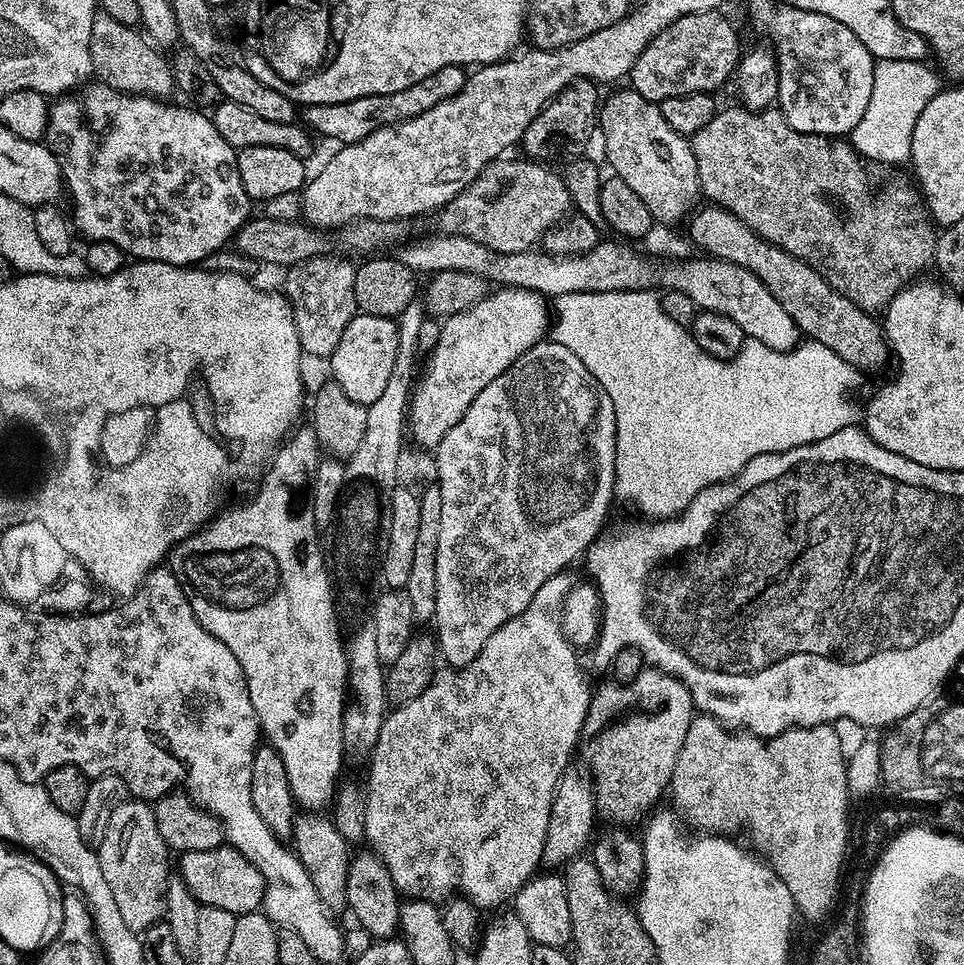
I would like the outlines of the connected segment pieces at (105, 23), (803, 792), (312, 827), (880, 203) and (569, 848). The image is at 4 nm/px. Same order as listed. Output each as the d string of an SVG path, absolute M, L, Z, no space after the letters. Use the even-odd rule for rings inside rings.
M96 15L94 26L90 26L90 58L95 79L119 92L168 98L171 92L177 91L169 57L149 43L136 28L114 22L109 16Z
M707 714L693 715L690 730L686 730L686 742L682 742L682 754L678 754L678 762L674 766L674 774L670 785L670 797L676 805L675 811L693 829L703 830L708 834L732 834L735 828L745 828L752 839L751 847L772 867L786 882L786 890L790 890L795 911L800 912L808 920L820 920L832 908L836 895L840 892L840 871L844 868L844 855L848 852L848 801L850 795L847 786L848 761L839 749L838 737L832 724L815 724L809 728L786 728L777 736L753 736L747 730L733 730Z
M316 810L301 811L292 821L290 844L296 857L302 862L302 866L306 866L306 874L310 874L310 882L314 882L314 890L318 890L318 898L322 898L329 912L343 913L348 907L346 874L350 859L350 845L342 838L342 834L338 834L335 822Z
M743 106L735 107L721 107L716 116L710 118L710 122L706 122L706 126L702 126L702 130L698 130L690 138L694 162L698 166L701 193L705 197L709 196L712 199L709 201L715 207L725 208L730 214L734 214L742 222L746 222L746 226L750 226L750 230L757 232L764 240L794 254L794 258L806 262L818 274L822 274L822 278L831 288L853 300L859 308L865 310L887 309L889 302L898 295L900 289L905 284L913 283L923 273L920 271L927 264L931 265L936 259L938 228L929 213L928 205L924 203L919 187L912 185L911 188L908 184L892 184L889 188L882 189L881 192L872 193L872 184L868 181L867 170L864 169L865 161L847 139L806 134L794 130L794 126L790 126L790 122L786 122L786 118L775 107L765 108L763 112L752 112Z
M583 762L569 763L568 769L556 787L556 793L550 806L550 822L546 826L546 842L542 846L541 865L548 870L563 869L589 847L593 839L592 827L598 821L596 810L596 791L592 785L592 771ZM548 867L548 868L547 868Z

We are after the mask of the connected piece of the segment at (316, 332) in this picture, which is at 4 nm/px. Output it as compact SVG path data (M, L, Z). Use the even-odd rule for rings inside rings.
M336 254L315 256L291 265L284 276L282 295L292 308L292 317L298 330L300 347L312 356L330 358L342 342L342 330L358 314L354 298L354 274L357 265L348 260L339 260Z

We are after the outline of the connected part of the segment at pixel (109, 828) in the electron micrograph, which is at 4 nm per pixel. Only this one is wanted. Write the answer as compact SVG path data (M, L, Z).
M130 798L118 806L111 814L96 853L102 876L121 911L122 922L137 934L159 923L165 917L170 849L165 846L162 834L158 831L151 805L139 798Z

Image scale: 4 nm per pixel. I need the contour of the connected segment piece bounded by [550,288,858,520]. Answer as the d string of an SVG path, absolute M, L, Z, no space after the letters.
M643 288L642 290L626 290L625 292L575 292L574 294L562 294L555 297L554 300L554 319L550 324L550 336L553 341L562 346L566 346L566 350L570 350L570 354L578 354L578 358L582 362L582 366L586 366L586 370L590 370L590 374L594 374L594 378L602 386L602 390L606 394L610 394L610 402L614 402L614 418L616 419L616 457L614 458L614 466L616 467L616 490L615 495L620 496L624 500L629 500L638 511L641 512L641 517L651 518L652 520L667 520L673 516L679 516L680 513L686 510L686 506L690 506L690 502L694 497L709 488L711 484L721 484L724 480L731 480L733 476L737 476L739 472L746 466L746 462L750 462L750 458L758 458L758 454L766 454L767 452L785 452L791 448L797 448L803 444L810 442L818 442L822 438L830 438L830 434L834 434L843 428L853 427L858 420L858 408L852 405L852 400L848 397L848 391L856 384L856 376L858 376L857 369L853 368L850 362L843 360L838 354L834 354L834 350L830 350L826 346L822 346L817 340L808 340L791 348L789 352L779 352L778 350L766 346L757 340L745 339L742 350L737 354L733 360L719 360L710 354L706 354L706 350L702 350L702 346L698 346L698 342L694 342L691 331L683 328L678 322L674 322L674 318L670 318L670 314L666 314L666 310L662 310L660 305L660 296L655 291Z

